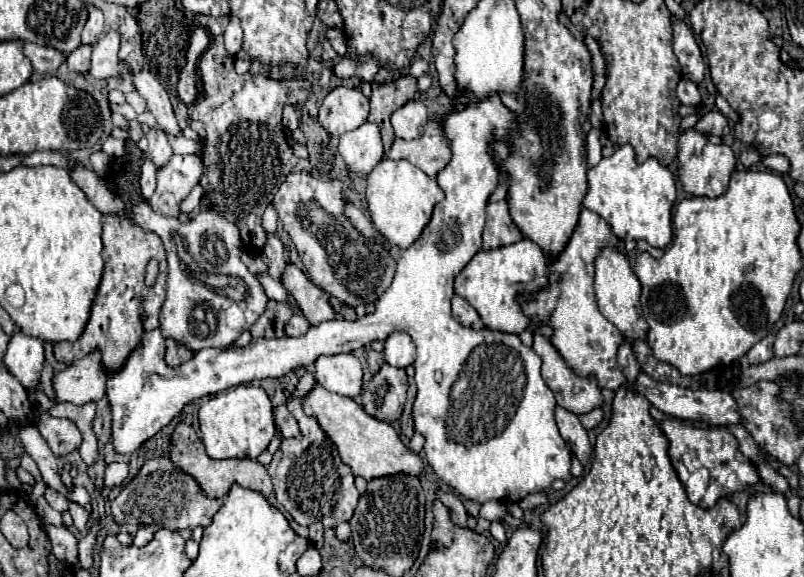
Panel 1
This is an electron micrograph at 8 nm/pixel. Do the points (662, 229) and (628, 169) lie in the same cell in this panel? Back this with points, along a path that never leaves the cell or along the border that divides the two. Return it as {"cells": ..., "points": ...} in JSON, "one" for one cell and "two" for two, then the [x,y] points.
{"cells":"one","points":[[658,225]]}

